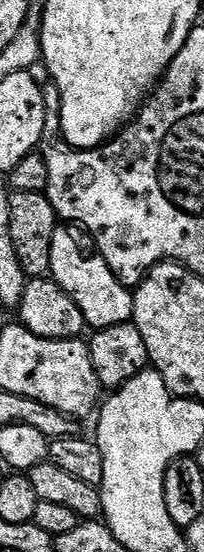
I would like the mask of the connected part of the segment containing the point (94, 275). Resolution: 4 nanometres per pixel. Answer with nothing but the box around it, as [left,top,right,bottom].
[49,227,134,330]

